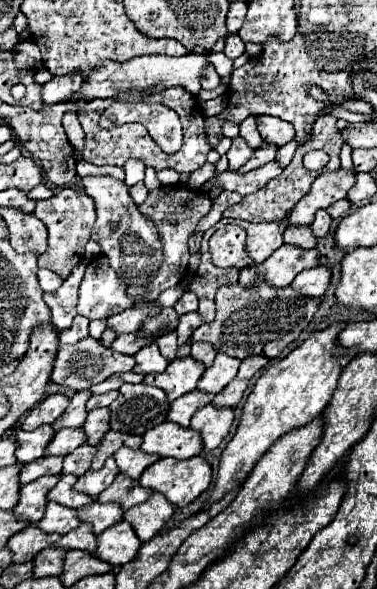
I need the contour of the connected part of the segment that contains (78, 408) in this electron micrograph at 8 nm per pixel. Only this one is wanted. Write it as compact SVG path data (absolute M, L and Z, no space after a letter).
M78 391L68 407L68 413L64 413L64 417L60 417L60 421L56 421L56 425L52 425L54 429L62 429L62 427L82 427L88 415L86 409L86 401L92 397L92 391Z

